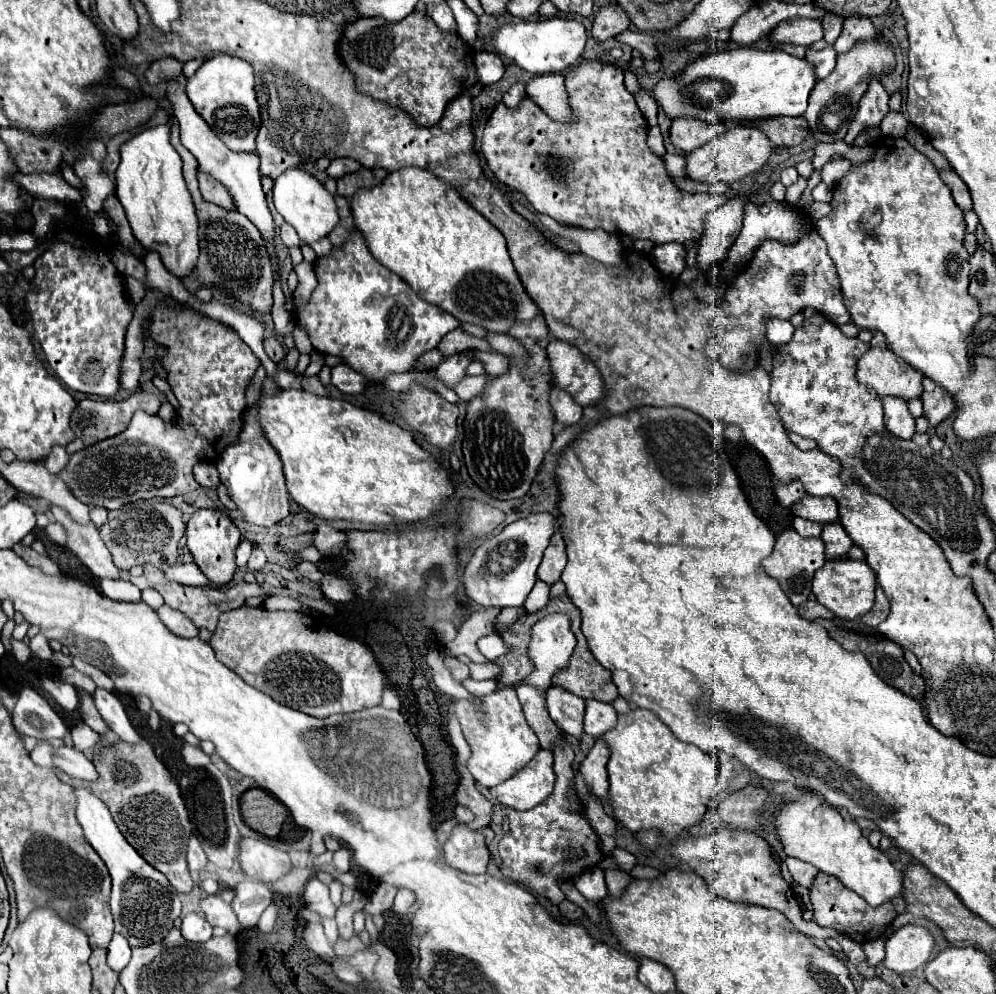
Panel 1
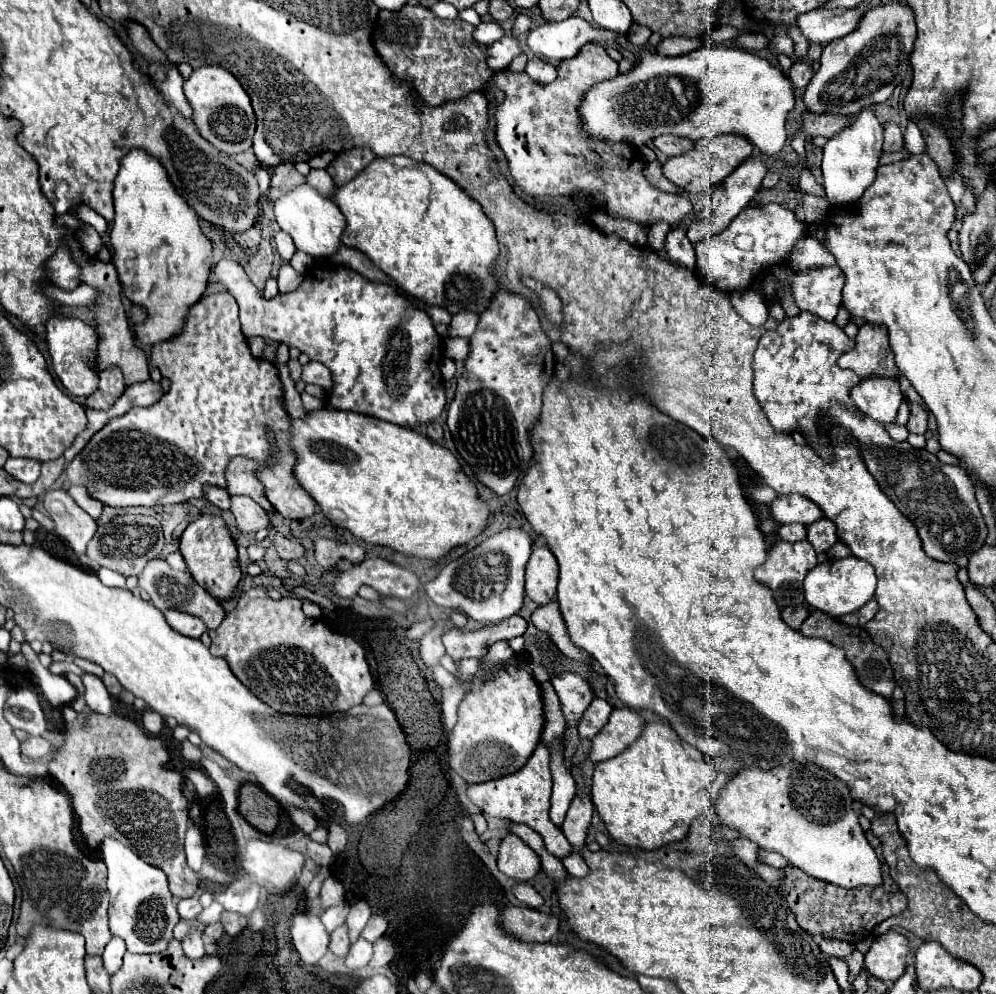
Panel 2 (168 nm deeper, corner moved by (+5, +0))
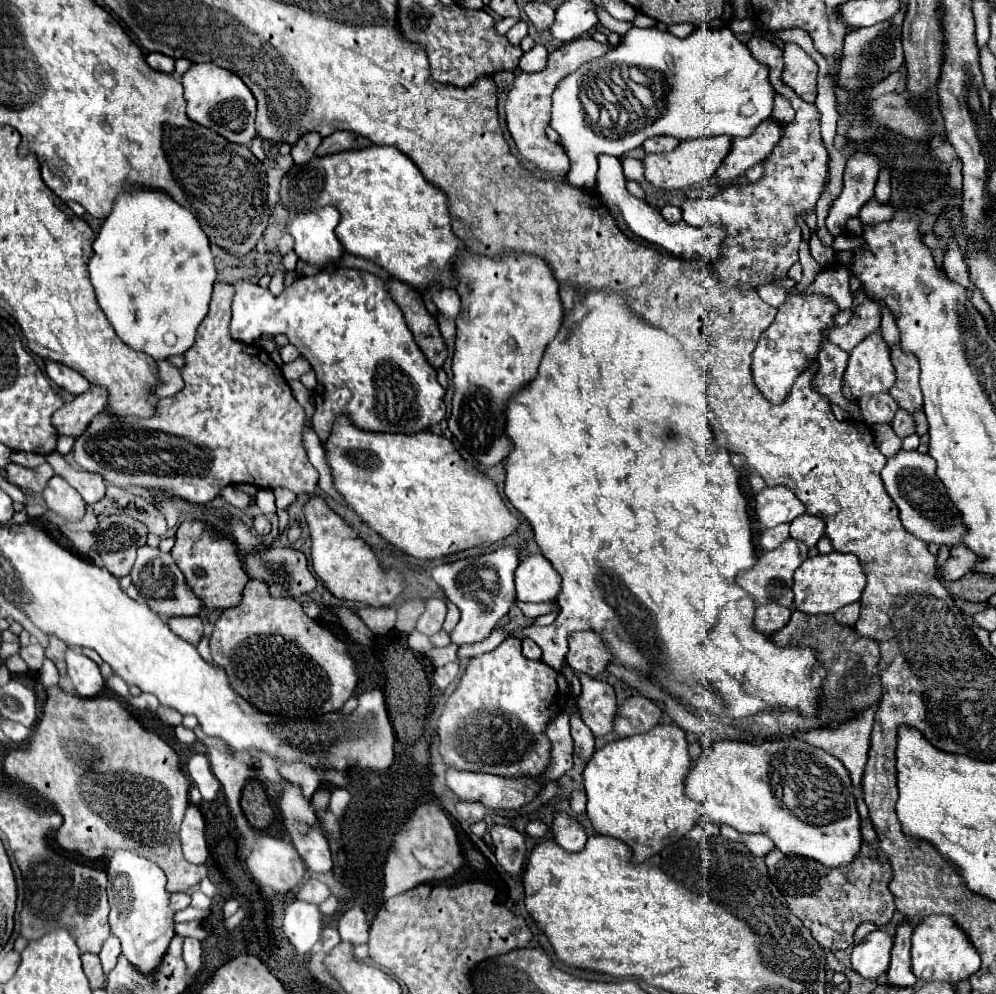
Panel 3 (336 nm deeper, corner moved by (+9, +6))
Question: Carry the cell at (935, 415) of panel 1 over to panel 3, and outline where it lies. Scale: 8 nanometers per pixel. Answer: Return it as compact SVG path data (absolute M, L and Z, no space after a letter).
M898 410L894 420L892 420L892 428L894 432L900 436L900 438L906 438L910 434L916 432L916 422L914 422L914 416L908 412L908 410Z

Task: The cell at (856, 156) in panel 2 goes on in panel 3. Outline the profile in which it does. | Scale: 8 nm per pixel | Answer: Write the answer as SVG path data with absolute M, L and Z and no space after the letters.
M856 148L854 154L846 160L842 192L834 200L826 218L826 228L832 236L844 234L846 220L850 216L858 216L858 210L862 208L862 204L874 196L878 168L880 168L878 156L870 150Z

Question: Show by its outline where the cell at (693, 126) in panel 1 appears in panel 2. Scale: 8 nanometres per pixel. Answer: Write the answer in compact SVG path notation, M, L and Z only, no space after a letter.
M658 136L654 138L654 146L664 152L666 156L678 156L678 154L684 154L688 150L692 150L692 140L686 140L686 138L680 138L680 136Z

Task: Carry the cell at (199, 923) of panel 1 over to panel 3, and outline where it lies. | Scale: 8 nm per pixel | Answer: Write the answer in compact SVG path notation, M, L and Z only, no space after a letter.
M186 938L184 940L184 962L188 966L188 974L196 974L196 970L200 968L200 956L202 956L202 950L200 950L200 942L196 938Z

